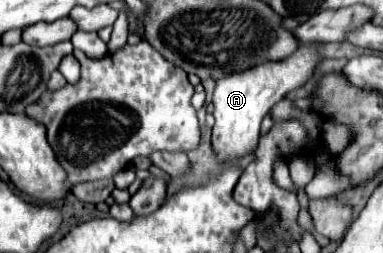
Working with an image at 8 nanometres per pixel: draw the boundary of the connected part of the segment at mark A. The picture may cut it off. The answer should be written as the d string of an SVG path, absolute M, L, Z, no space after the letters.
M317 43L299 45L299 49L283 61L263 63L253 69L233 73L217 81L217 87L213 93L215 125L213 125L213 135L211 135L211 147L219 163L231 163L247 155L253 155L253 151L257 149L259 135L261 135L263 117L269 113L269 109L277 101L281 101L289 91L297 89L313 75L313 69L319 59L321 57L317 53Z

